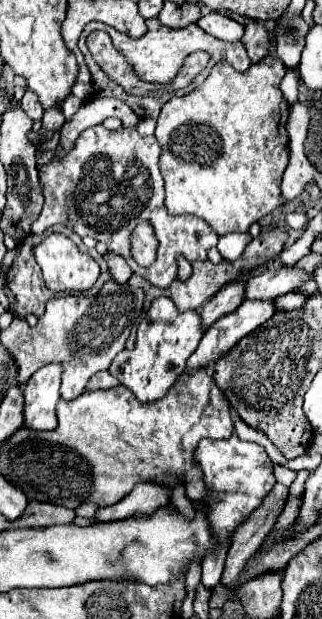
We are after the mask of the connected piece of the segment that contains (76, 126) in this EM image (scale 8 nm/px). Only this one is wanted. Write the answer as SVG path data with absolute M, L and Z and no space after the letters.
M93 99L93 101L85 101L79 111L65 121L65 125L61 127L61 141L57 147L57 157L63 157L75 143L75 139L79 137L81 131L103 123L103 119L107 117L117 117L123 121L125 127L135 127L139 123L139 117L121 101L121 99Z

